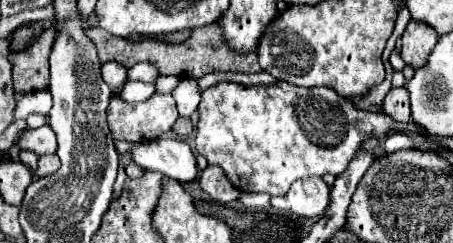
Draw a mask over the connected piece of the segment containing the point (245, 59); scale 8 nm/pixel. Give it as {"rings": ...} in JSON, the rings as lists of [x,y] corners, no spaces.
{"rings":[[[214,22],[210,26],[202,26],[202,28],[194,28],[192,36],[180,44],[168,44],[168,42],[160,42],[160,40],[140,40],[140,42],[128,42],[124,38],[116,38],[112,34],[108,34],[106,30],[96,28],[86,28],[88,38],[94,40],[96,48],[98,48],[98,56],[100,62],[120,62],[122,66],[130,68],[138,62],[150,62],[154,64],[162,76],[168,74],[176,74],[176,76],[186,76],[186,78],[202,78],[208,72],[260,72],[260,64],[258,64],[258,54],[236,54],[236,50],[228,50],[228,46],[224,46],[224,36],[220,34],[220,24]]]}

